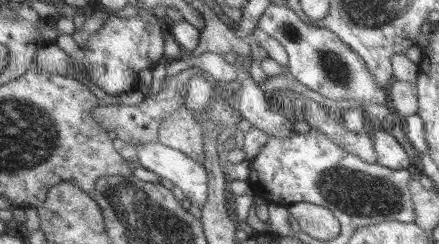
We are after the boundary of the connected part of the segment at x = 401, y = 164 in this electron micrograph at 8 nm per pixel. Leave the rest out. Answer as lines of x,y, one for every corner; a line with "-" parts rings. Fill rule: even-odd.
380,127
370,130
372,136
373,150
378,157
377,163
392,170
407,170
412,164
405,149
388,129

